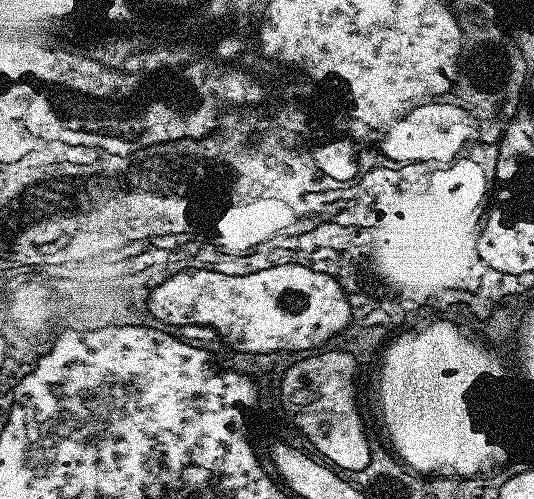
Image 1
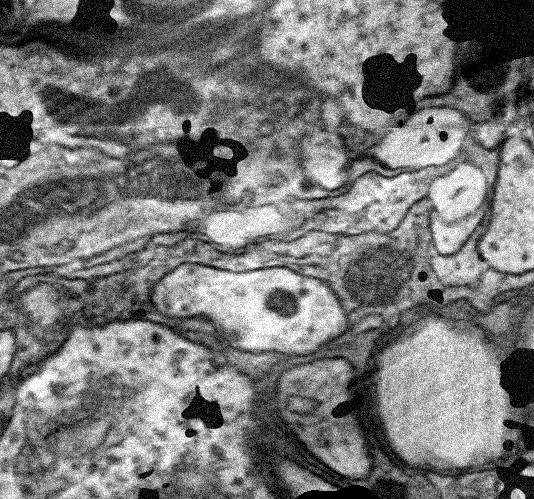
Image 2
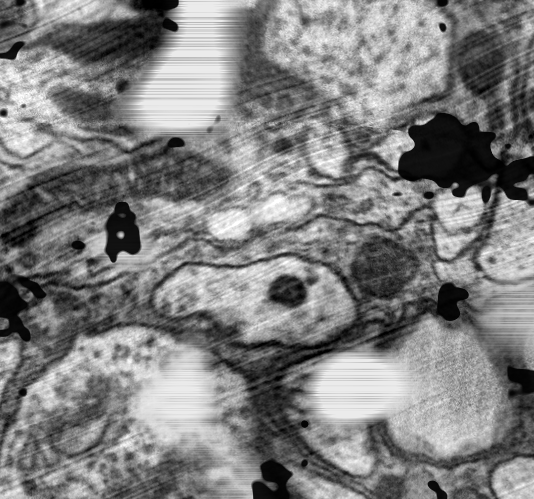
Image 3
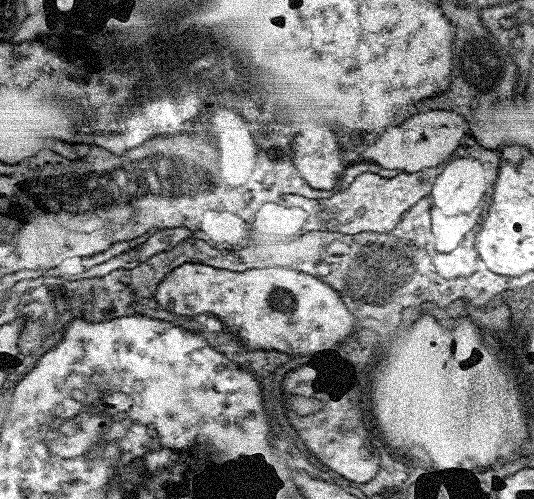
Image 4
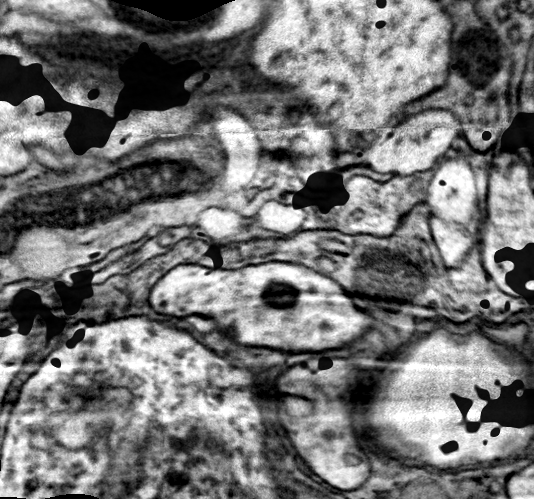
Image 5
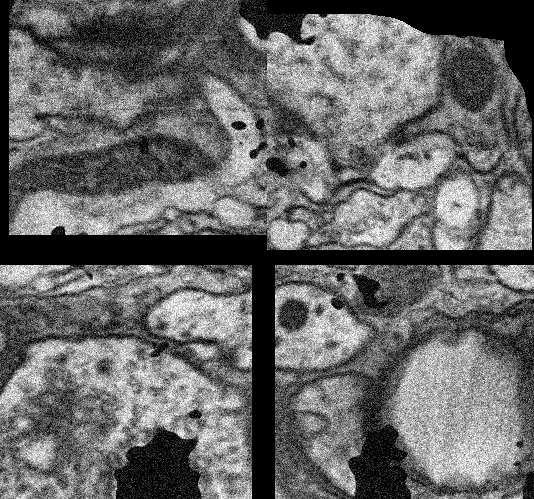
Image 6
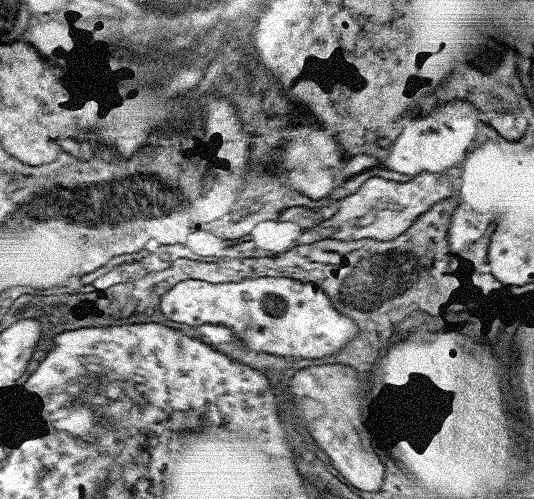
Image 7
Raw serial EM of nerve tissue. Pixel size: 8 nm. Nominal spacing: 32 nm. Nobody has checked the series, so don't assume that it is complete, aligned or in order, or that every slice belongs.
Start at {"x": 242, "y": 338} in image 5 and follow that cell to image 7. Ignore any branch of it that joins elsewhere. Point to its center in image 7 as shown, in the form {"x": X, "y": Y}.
{"x": 250, "y": 308}

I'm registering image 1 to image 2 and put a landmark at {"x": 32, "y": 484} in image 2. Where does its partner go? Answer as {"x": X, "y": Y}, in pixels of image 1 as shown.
{"x": 35, "y": 480}

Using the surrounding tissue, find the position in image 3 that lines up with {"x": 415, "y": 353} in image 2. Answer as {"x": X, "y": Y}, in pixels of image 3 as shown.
{"x": 416, "y": 346}

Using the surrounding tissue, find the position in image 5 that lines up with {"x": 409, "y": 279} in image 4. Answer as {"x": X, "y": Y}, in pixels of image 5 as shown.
{"x": 420, "y": 290}

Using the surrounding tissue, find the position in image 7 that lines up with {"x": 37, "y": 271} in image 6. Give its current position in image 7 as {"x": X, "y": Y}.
{"x": 69, "y": 271}

